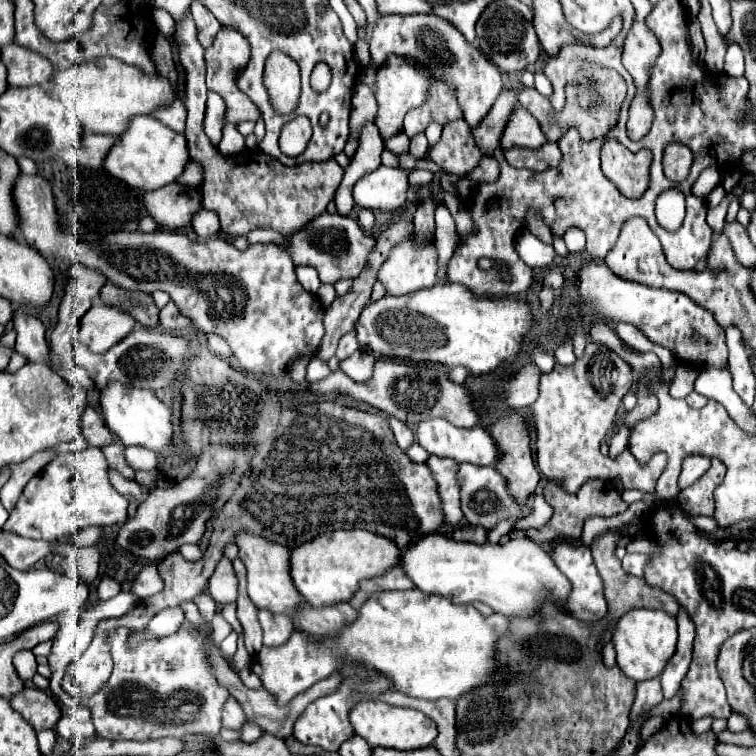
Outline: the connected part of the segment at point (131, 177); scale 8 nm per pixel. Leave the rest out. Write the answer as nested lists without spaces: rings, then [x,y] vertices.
[[[135,116],[135,120],[131,120],[131,128],[127,128],[127,132],[119,136],[119,144],[115,144],[115,148],[111,148],[111,152],[107,154],[103,166],[111,176],[127,182],[133,188],[157,190],[175,182],[187,168],[189,160],[191,158],[185,134],[167,128],[151,116]]]

